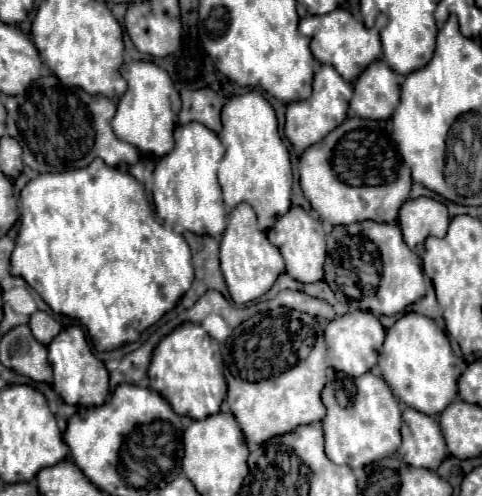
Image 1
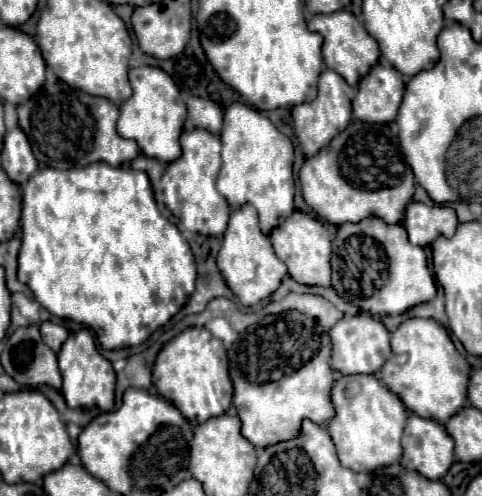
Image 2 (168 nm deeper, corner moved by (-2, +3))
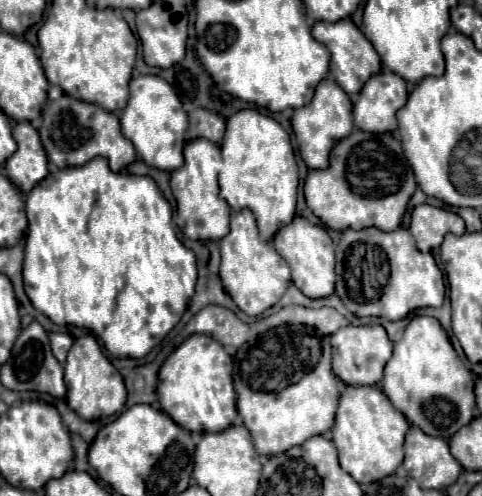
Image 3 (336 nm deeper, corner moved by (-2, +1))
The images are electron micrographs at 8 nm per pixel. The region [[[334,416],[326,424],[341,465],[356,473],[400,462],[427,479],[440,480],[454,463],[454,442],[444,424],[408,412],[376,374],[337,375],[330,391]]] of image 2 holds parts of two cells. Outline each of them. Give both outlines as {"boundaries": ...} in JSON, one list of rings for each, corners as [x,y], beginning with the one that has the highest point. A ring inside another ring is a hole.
{"boundaries":[[[[376,374],[337,375],[330,391],[334,416],[326,424],[341,465],[356,473],[373,472],[398,462],[402,457],[402,431],[406,427],[408,410]]],[[[410,412],[406,419],[406,427],[402,431],[400,440],[402,445],[402,457],[400,465],[412,471],[418,471],[427,479],[440,480],[454,463],[454,442],[444,424],[433,419],[421,418]]]]}

